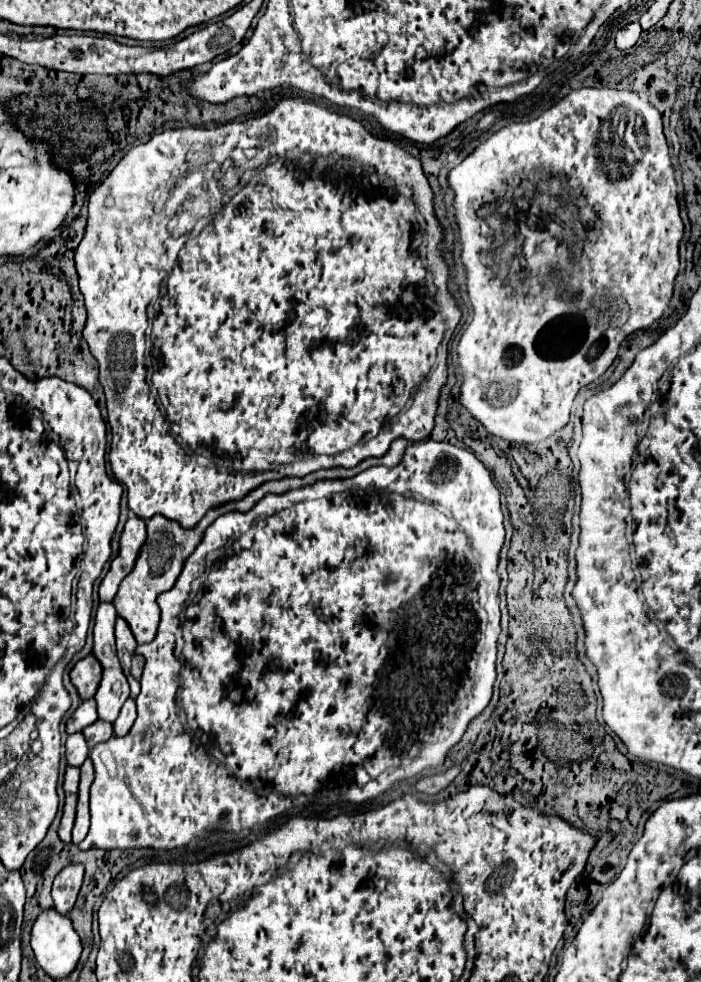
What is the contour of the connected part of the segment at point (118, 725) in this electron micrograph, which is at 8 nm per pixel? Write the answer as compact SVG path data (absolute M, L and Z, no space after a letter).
M128 698L126 704L122 706L120 716L114 722L114 736L126 736L134 724L134 720L136 720L136 704L132 698Z

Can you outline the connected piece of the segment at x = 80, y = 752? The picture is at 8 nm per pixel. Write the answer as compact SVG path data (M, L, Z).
M80 732L68 736L68 740L66 740L66 762L68 762L68 766L80 768L86 758L88 758L88 746L86 746L84 736Z

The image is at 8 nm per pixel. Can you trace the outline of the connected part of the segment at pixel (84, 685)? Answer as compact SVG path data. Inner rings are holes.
M92 654L78 660L76 666L70 670L70 682L74 684L82 700L94 698L100 684L100 674L102 674L102 666Z

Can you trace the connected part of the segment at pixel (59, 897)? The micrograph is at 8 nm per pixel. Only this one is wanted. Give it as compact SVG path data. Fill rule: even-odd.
M68 864L56 878L52 886L52 898L54 898L54 908L60 914L68 914L76 902L76 896L82 886L82 876L84 876L84 866L82 864Z

